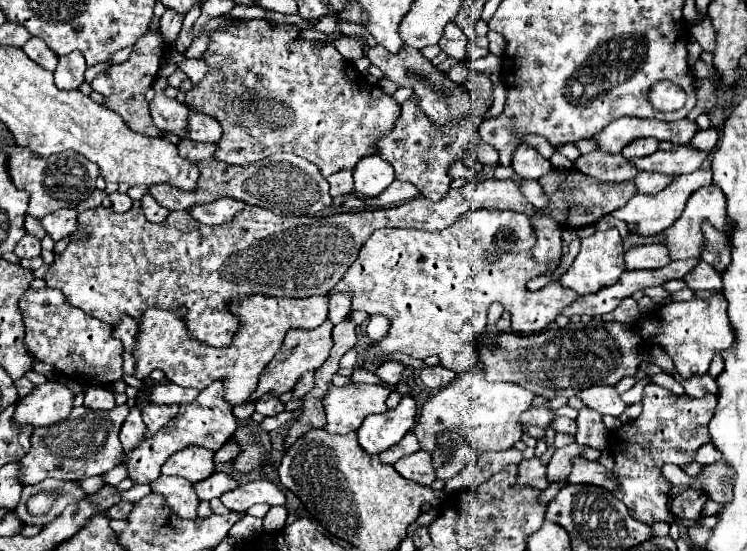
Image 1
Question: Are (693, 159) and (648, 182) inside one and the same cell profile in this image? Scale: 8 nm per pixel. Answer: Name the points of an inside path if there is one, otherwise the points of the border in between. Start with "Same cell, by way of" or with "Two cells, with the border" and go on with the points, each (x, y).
Two cells, with the border (639, 172), (654, 172), (661, 173), (665, 176), (673, 176)

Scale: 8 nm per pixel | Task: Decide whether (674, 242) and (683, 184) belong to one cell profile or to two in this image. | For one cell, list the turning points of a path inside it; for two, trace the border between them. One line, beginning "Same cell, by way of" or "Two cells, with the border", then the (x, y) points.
Two cells, with the border (660, 234), (674, 225), (682, 216), (686, 203), (689, 201), (692, 193), (695, 193), (702, 187), (713, 184)

